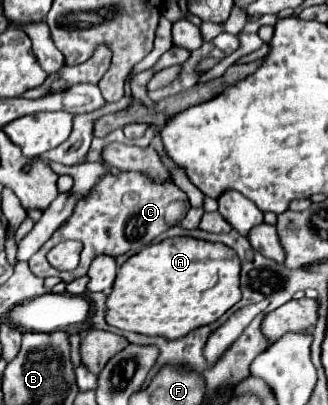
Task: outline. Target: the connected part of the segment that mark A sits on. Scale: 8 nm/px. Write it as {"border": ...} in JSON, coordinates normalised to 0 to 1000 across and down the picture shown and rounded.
{"border":[[[512,588],[488,602],[433,612],[421,627],[396,632],[366,662],[335,731],[323,736],[323,795],[366,815],[402,815],[439,830],[500,830],[506,840],[543,840],[579,815],[659,795],[689,765],[701,765],[732,741],[726,706],[726,632],[713,617],[677,602],[622,598],[598,588]]]}

